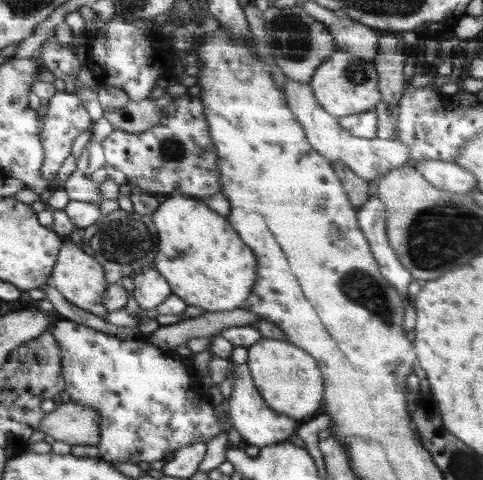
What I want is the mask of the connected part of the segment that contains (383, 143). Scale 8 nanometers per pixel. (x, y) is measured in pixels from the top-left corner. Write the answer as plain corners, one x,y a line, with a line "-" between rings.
287,79
285,96
289,99
289,106
296,115
297,122
303,125
313,149
323,154
331,163
340,161
351,168
355,175
368,181
377,177
382,178
389,171
406,165
409,153
406,143
399,140
379,139
379,137
364,139
349,134
349,131
341,127
340,119
335,118
335,115
329,113
321,106
321,103
317,102
311,83
303,84

